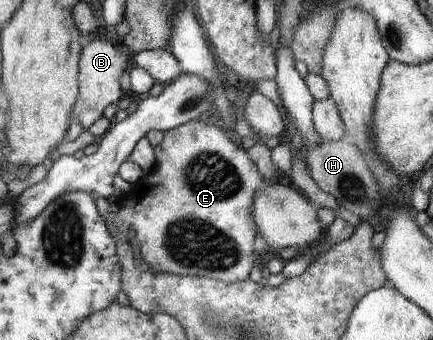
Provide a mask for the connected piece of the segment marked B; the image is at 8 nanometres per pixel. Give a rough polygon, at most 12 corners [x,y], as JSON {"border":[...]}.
{"border":[[108,36],[83,47],[70,112],[87,130],[125,94],[131,54]]}

